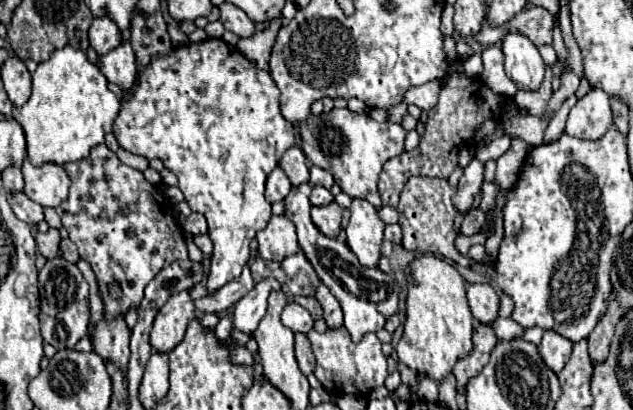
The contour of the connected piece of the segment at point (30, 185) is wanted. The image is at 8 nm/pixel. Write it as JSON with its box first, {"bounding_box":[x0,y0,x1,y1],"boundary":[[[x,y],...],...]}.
{"bounding_box":[23,159,69,207],"boundary":[[[27,159],[23,161],[23,177],[25,177],[25,195],[43,207],[57,207],[69,193],[69,179],[61,165],[45,163],[43,167],[31,165]]]}

